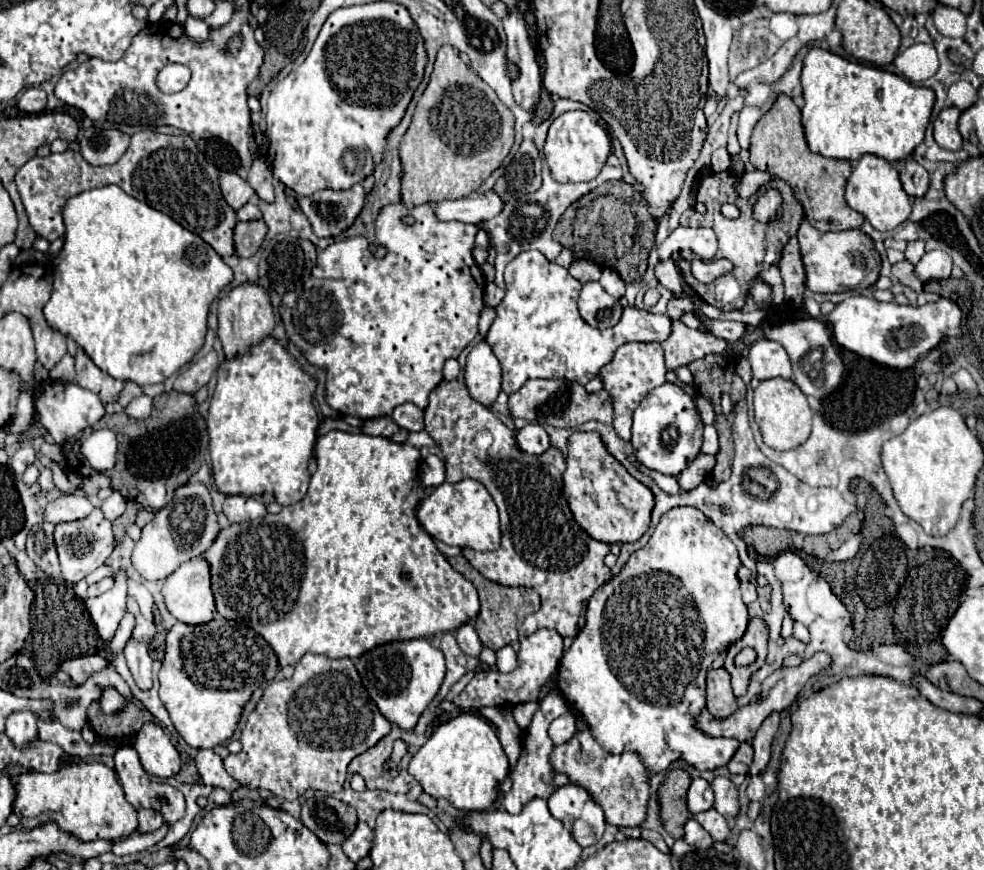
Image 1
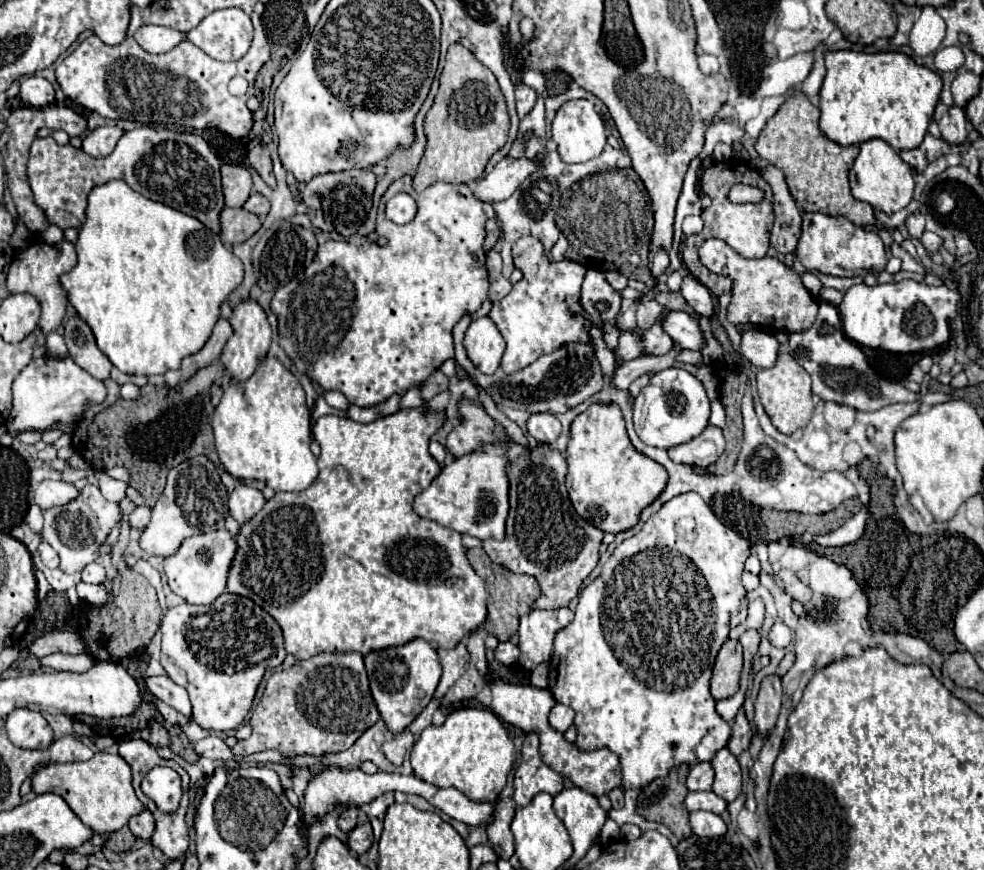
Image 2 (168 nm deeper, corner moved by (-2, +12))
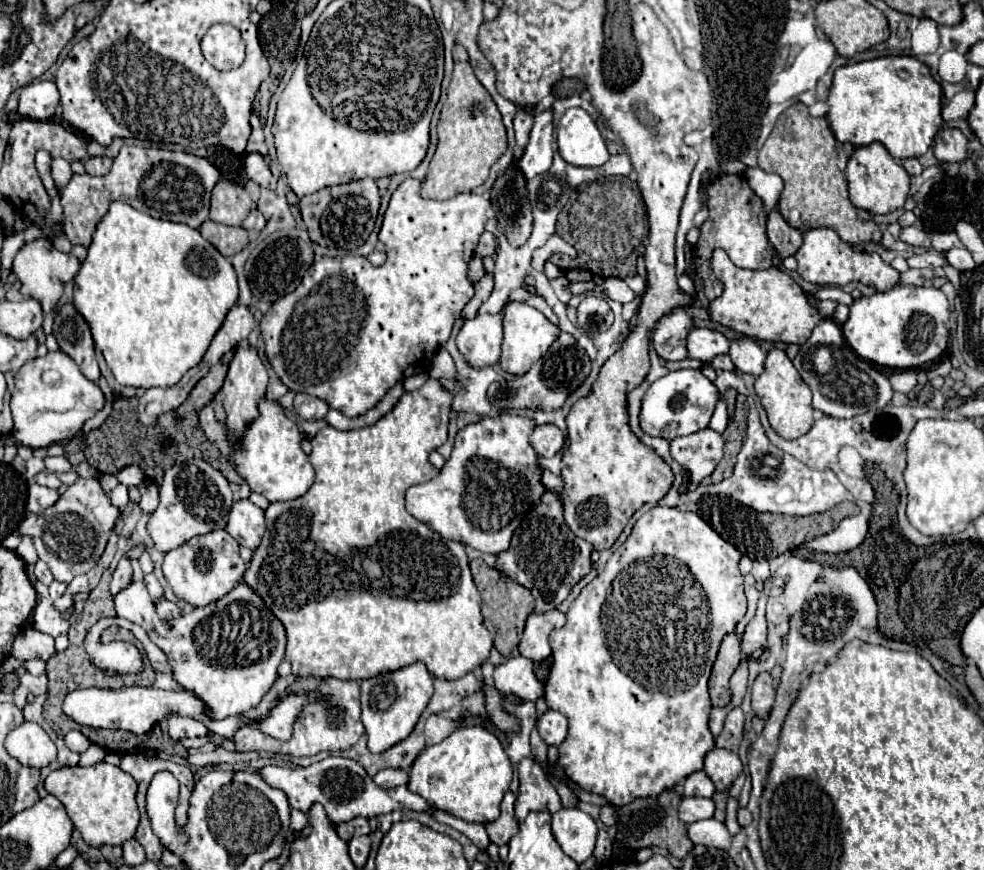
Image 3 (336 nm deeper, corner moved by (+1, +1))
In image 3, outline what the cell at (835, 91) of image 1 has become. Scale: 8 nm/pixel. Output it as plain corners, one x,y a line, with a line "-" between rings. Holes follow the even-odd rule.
883,56
867,62
847,64
835,70
833,84
829,88
829,112
827,120
835,138
845,144
853,144
857,148
869,146
871,142
881,142
889,154
897,160
919,158
923,156
937,130
941,128
941,86
931,78
929,68
911,56

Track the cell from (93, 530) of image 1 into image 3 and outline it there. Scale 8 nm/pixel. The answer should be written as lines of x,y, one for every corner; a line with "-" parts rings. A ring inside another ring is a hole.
79,478
73,486
67,488
55,506
47,508
47,512
29,514
19,524
19,534
31,536
39,558
47,562
55,580
69,584
75,576
87,574
97,564
117,520
119,510
109,504
107,494
99,482
95,478

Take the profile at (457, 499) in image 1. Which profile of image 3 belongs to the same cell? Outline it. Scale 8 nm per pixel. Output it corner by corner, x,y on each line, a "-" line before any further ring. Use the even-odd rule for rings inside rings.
515,414
465,426
457,432
451,458
439,476
407,490
407,512
445,540
457,540
487,554
507,550
523,512
543,494
537,454
529,444
533,428
529,418

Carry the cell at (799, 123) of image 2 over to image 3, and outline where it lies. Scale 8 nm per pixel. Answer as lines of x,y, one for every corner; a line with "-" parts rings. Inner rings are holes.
795,102
789,106
777,120
771,136
759,150
759,168
765,172
775,172
783,178
783,192
779,198
779,212
783,218
793,226
805,232
807,228
827,226
833,228
847,244
861,244
861,242
881,242
881,230
873,222
871,214
859,210
851,204
849,192
845,188
845,168
855,152
851,144
839,144
829,130
825,118
813,118
805,104
-
833,150
833,156
831,156
-
873,222
873,234
871,234

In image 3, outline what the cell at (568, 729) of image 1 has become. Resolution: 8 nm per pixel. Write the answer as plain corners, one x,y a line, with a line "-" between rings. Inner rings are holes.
547,710
539,720
539,734
547,744
559,746
567,736
567,718
561,712

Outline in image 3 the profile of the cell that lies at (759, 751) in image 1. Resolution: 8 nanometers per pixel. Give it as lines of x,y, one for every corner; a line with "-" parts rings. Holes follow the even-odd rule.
767,672
759,674
753,684
753,700
751,708
759,718
765,718
775,706
775,688
771,684
771,676

